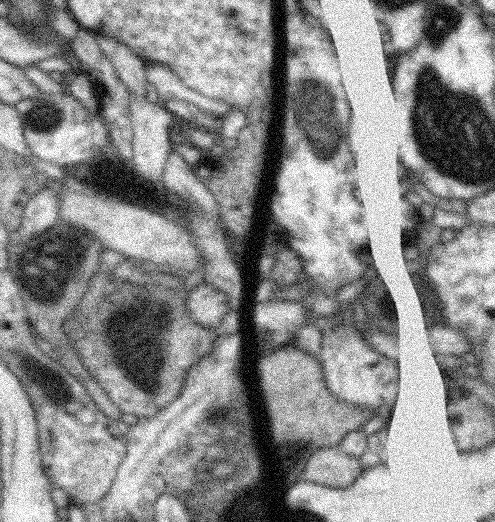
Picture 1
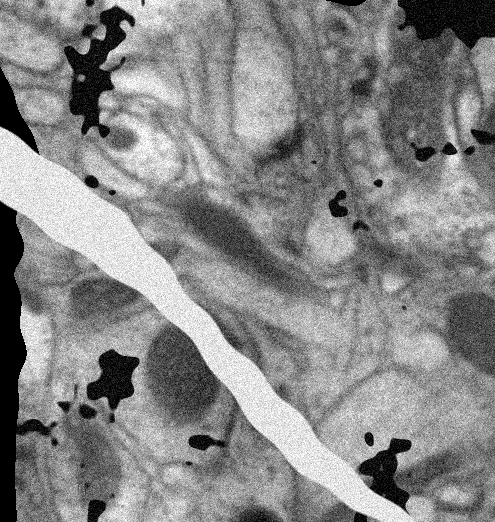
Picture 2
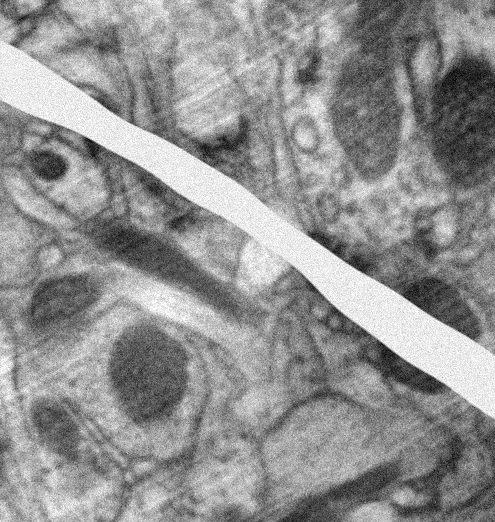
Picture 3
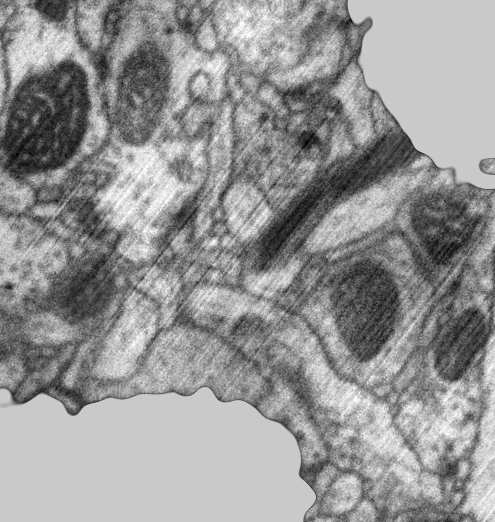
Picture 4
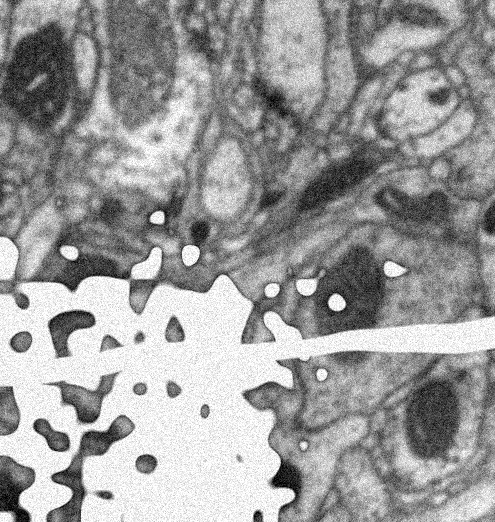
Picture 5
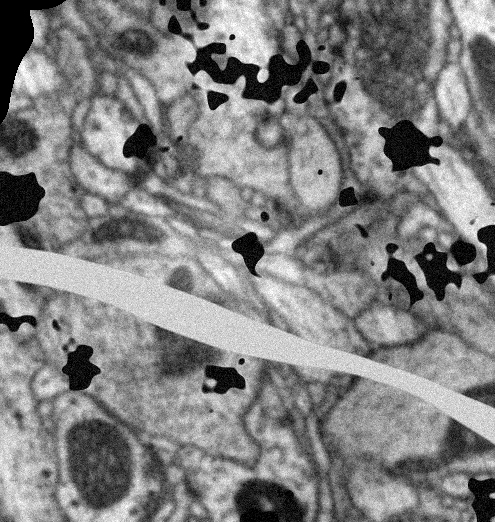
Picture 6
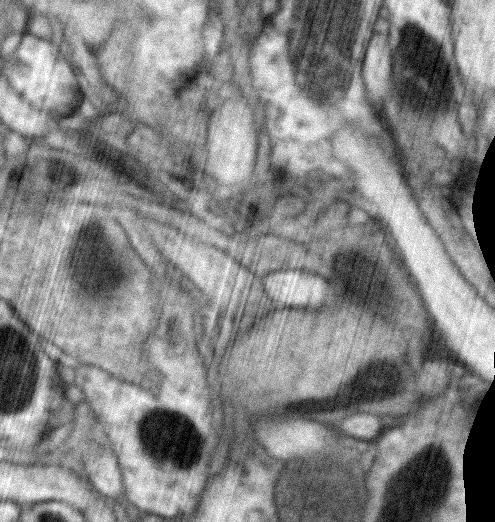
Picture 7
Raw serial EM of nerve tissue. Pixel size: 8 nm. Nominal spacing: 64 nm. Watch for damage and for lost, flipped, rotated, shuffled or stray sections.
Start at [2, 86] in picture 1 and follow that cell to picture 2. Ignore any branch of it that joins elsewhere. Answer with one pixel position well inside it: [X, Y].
[37, 106]

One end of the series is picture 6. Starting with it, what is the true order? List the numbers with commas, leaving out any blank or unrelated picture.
6, 7, 5, 2, 3, 4, 1

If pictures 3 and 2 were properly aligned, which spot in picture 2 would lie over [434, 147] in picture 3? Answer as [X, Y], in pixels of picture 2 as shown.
[479, 179]

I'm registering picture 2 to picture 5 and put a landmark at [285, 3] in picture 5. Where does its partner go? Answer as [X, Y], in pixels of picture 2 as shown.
[270, 55]

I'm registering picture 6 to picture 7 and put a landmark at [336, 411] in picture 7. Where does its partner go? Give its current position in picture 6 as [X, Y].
[431, 471]

